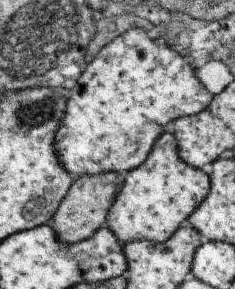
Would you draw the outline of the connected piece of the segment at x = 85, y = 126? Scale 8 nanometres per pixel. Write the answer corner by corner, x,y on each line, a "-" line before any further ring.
133,28
133,30
128,30
117,37
110,37
110,42
99,50
97,56
87,65
85,72
77,79
77,85
70,92
71,96
69,96
67,108
65,108
65,118
61,120
61,126
59,126
57,134
55,134
55,154
57,154
59,162
61,162
61,166
65,170
69,170
69,174
73,174
73,179
79,178
80,176
93,176
105,172
129,172
131,169
141,166
147,160
149,154
151,154
157,138
168,129
173,120
187,115
191,116
205,110
211,104
214,97
207,90
203,82
197,78
196,70
184,56
176,52
167,43
149,38
147,32
142,28

